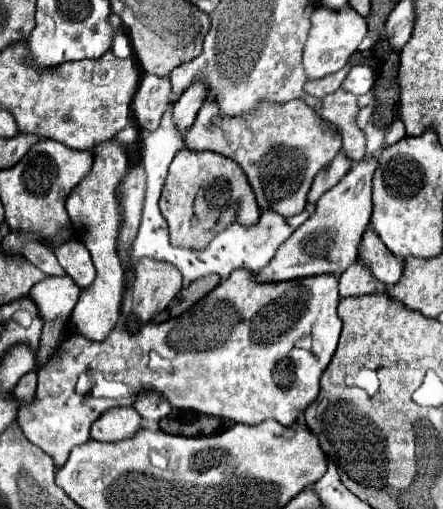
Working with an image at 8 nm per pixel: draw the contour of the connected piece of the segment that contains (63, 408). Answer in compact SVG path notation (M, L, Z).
M232 271L228 279L210 291L210 295L202 297L190 311L174 319L146 323L136 333L116 327L104 341L92 341L82 335L68 337L60 347L62 353L38 369L36 399L34 403L20 407L18 423L26 439L44 449L54 459L56 467L66 463L76 445L90 439L90 427L104 411L112 407L130 407L144 391L164 395L176 409L198 411L234 423L258 425L266 419L276 419L282 425L292 425L318 397L320 375L336 351L342 331L342 321L336 313L338 303L338 277L332 273L262 283L252 271Z

